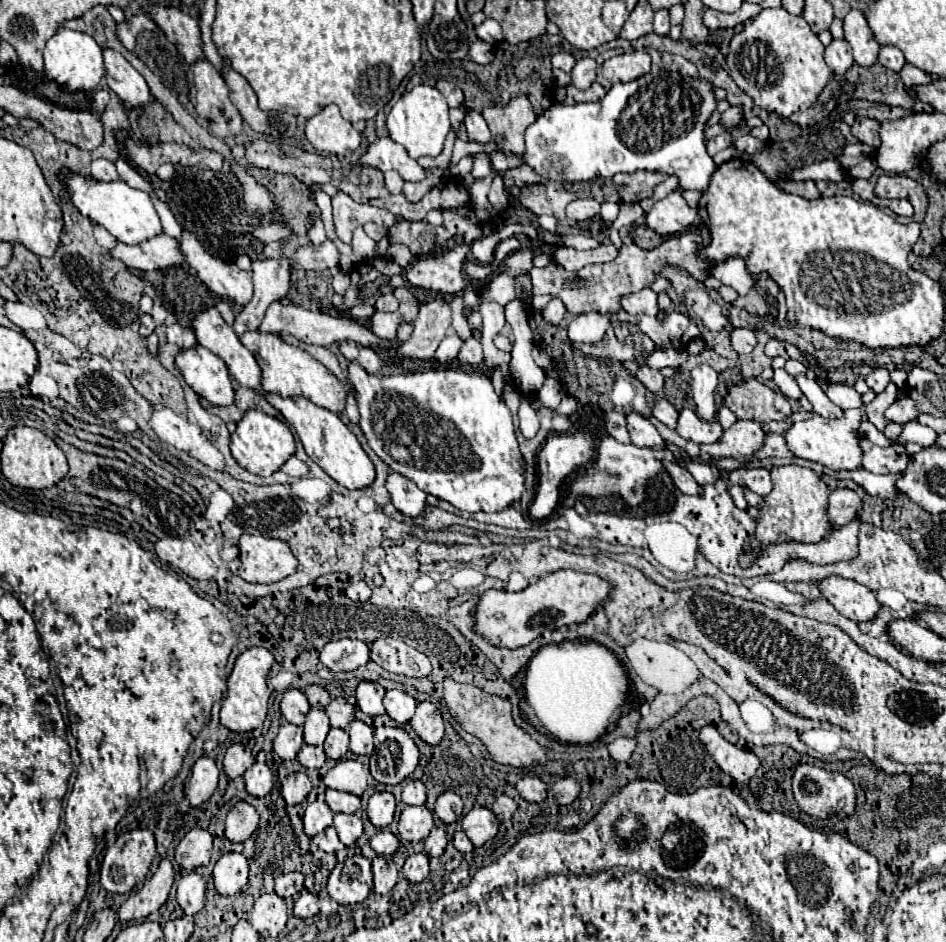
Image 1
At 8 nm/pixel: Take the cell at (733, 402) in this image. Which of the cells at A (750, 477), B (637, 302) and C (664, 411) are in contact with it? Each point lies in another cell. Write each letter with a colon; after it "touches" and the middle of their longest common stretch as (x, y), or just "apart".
A: apart
B: apart
C: apart

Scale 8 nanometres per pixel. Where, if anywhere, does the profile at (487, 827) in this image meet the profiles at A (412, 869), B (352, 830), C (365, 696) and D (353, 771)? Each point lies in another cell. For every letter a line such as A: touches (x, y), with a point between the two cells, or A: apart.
A: apart
B: apart
C: apart
D: apart

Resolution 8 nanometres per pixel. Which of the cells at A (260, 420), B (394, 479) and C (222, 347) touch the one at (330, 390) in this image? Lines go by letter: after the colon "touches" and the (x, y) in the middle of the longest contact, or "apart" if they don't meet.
A: apart
B: apart
C: touches (254, 357)

